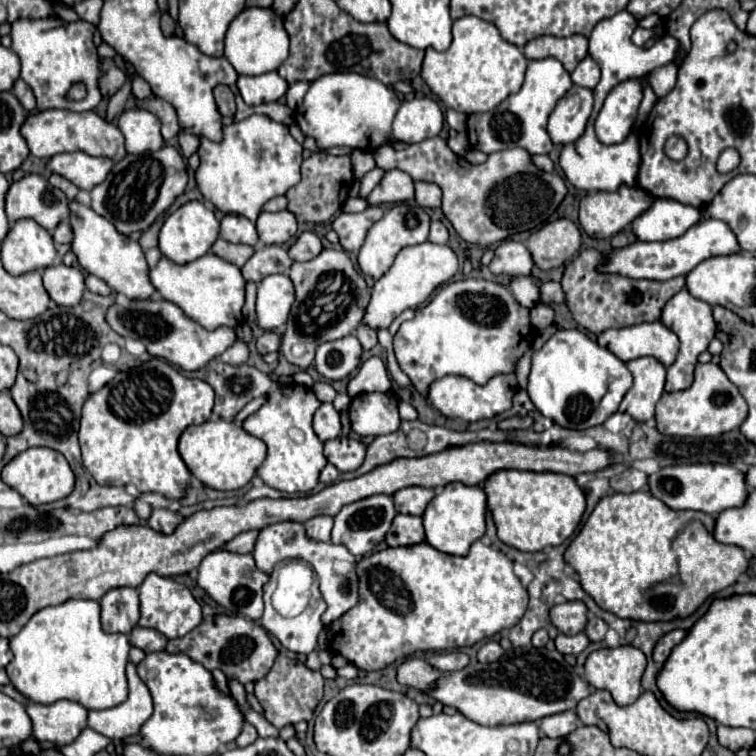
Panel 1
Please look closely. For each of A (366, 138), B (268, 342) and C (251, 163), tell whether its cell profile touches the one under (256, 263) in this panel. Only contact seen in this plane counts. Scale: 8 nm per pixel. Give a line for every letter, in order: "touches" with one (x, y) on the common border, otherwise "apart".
A: apart
B: apart
C: apart

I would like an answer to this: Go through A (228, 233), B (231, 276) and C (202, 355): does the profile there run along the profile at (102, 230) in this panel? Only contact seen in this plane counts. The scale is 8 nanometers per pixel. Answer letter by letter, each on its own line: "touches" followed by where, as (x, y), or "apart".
A: apart
B: touches (150, 280)
C: touches (138, 298)

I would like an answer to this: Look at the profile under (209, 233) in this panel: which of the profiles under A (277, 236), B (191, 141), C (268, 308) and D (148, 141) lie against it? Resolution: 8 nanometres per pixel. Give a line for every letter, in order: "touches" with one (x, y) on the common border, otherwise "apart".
A: apart
B: apart
C: apart
D: apart

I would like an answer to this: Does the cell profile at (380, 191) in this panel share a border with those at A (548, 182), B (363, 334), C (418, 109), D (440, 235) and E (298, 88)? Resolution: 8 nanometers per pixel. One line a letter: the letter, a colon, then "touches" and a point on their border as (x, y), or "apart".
A: touches (402, 171)
B: apart
C: apart
D: apart
E: apart

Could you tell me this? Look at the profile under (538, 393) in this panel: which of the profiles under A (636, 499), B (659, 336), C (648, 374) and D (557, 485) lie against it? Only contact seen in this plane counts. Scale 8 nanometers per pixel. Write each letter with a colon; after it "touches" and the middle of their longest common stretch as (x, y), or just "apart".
A: apart
B: touches (610, 351)
C: touches (630, 386)
D: apart

